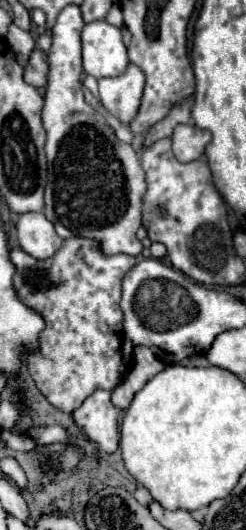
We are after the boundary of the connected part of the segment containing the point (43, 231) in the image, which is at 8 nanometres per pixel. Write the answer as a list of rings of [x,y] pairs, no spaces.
[[[42,212],[20,214],[16,222],[16,236],[20,248],[38,260],[52,258],[62,246],[62,238]]]

